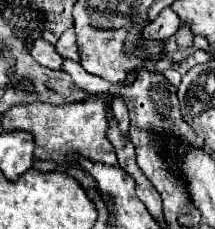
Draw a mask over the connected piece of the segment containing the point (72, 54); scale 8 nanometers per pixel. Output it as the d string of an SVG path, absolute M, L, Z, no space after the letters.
M72 28L72 30L66 30L66 32L58 38L56 50L58 50L64 58L70 58L70 60L80 62L80 48L76 48L76 32L74 32L74 28Z

